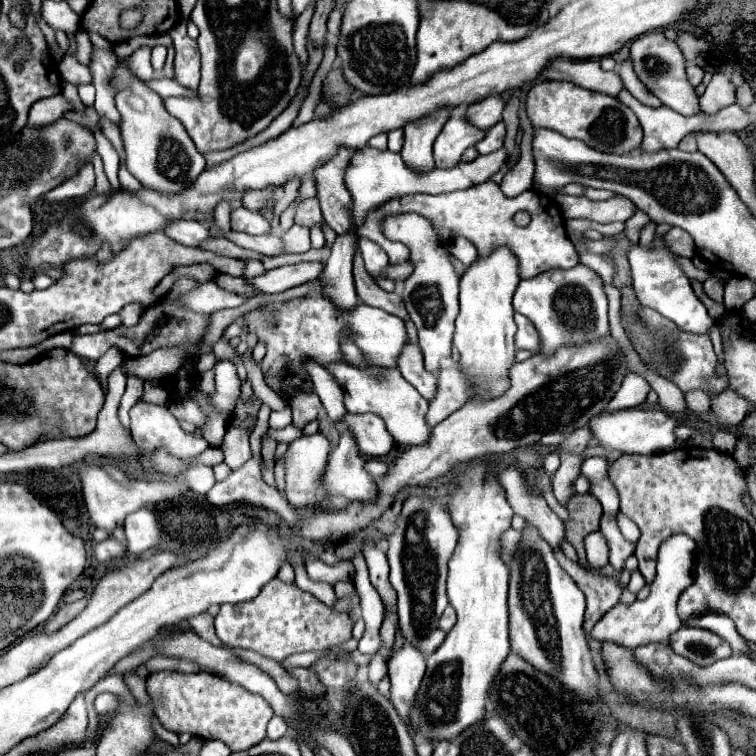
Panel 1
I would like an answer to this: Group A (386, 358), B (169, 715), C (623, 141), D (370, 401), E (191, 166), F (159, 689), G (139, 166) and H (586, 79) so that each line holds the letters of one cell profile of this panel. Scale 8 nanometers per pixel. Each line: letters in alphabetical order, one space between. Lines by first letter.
A
B F
C
D
E G
H

